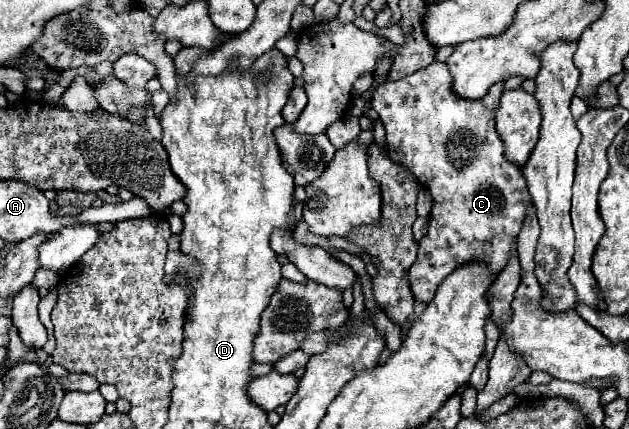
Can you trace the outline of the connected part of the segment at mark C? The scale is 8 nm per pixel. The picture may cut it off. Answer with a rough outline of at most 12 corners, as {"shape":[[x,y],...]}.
{"shape":[[444,62],[372,94],[390,158],[434,200],[424,304],[468,260],[508,262],[530,194],[494,128],[502,82]]}

